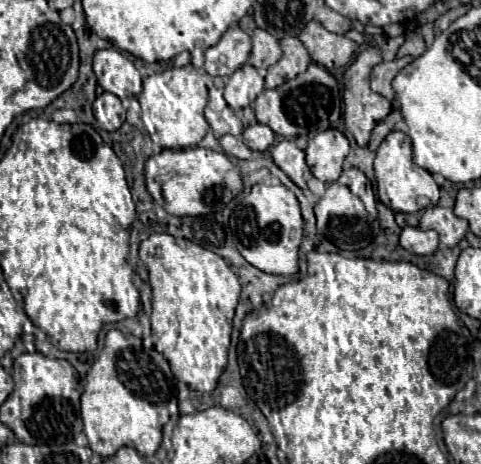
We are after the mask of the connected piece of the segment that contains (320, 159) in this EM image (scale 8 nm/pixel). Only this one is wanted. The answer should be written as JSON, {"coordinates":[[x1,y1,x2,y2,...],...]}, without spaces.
{"coordinates":[[327,129,309,141,305,155,311,173,323,183,333,183,341,175,343,161,349,155,349,141,341,131]]}

